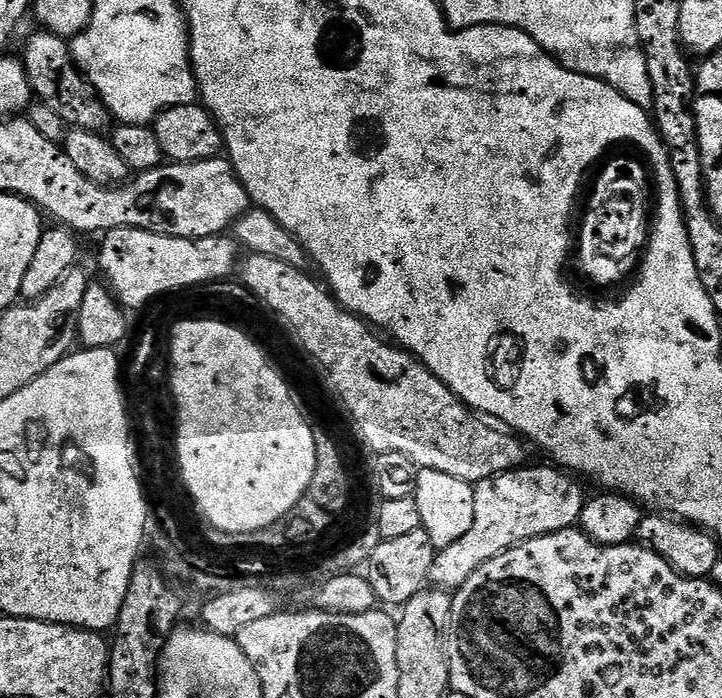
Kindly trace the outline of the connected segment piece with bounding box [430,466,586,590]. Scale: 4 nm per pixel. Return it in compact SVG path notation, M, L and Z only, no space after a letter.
M559 467L511 468L474 485L474 522L458 542L437 551L432 563L431 583L441 590L455 590L468 581L490 558L530 538L542 538L580 523L586 493L573 473Z

